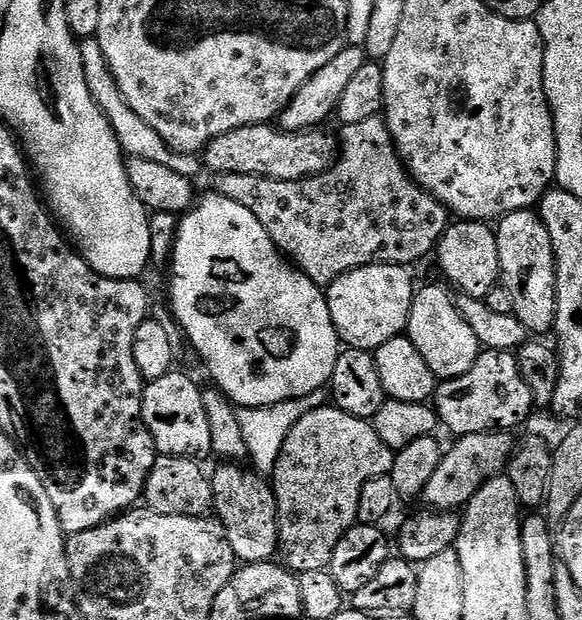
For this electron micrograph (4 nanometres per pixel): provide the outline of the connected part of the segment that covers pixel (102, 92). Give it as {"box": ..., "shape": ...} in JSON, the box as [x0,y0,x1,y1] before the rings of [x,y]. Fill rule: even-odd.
{"box":[81,39,204,180],"shape":[[[84,39],[81,42],[81,55],[84,60],[84,75],[87,76],[87,86],[91,91],[92,98],[96,100],[96,103],[99,104],[101,110],[107,116],[120,142],[122,151],[128,157],[139,158],[144,162],[166,165],[167,168],[174,169],[181,176],[187,176],[194,180],[198,179],[198,175],[204,171],[202,159],[195,154],[175,153],[149,124],[131,111],[130,106],[126,103],[126,98],[122,96],[118,85],[115,84],[114,76],[109,71],[106,57],[103,56],[102,48],[96,39]]]}

